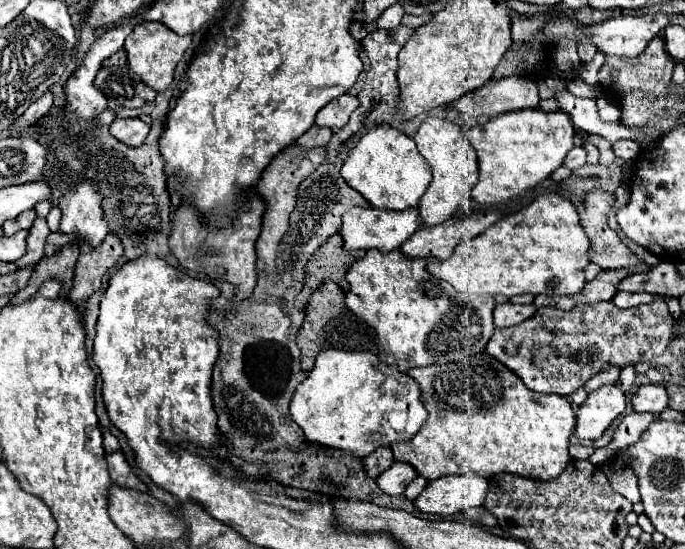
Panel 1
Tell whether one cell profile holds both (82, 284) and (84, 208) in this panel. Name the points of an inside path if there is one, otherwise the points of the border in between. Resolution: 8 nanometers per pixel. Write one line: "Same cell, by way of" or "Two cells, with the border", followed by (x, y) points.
Two cells, with the border (78, 244), (85, 242), (93, 247), (93, 249), (98, 249), (108, 234)

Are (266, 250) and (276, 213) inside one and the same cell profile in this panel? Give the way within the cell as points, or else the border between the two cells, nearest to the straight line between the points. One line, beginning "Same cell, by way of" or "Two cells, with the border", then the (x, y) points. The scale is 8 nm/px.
Same cell, by way of (275, 232)

